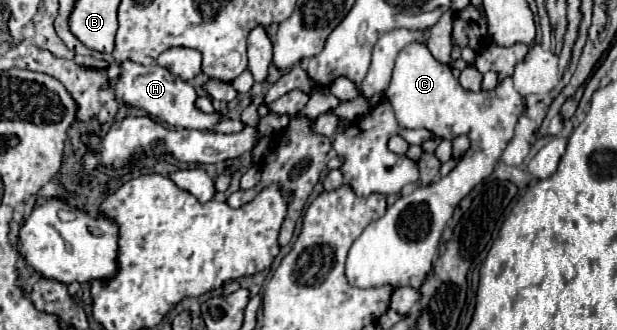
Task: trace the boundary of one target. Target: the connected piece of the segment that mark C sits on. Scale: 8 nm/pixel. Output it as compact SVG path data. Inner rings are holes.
M413 42L405 46L393 68L393 78L385 90L385 98L395 108L397 122L403 128L425 128L439 138L453 140L465 134L471 140L471 148L463 160L445 176L437 178L429 186L417 186L411 194L401 196L383 218L371 222L365 232L353 242L347 256L347 280L357 288L371 288L393 284L419 288L427 274L433 270L433 260L447 222L451 220L459 202L485 180L509 140L513 138L517 120L525 114L525 100L511 86L511 78L503 78L493 90L471 92L461 88L459 80L451 74L449 64L437 62L425 44Z

